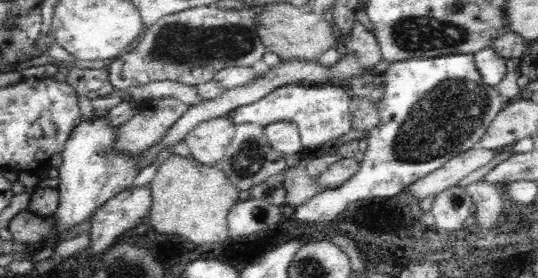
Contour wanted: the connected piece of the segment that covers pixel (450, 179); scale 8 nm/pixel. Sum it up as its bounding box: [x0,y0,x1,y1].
[408,146,499,202]

